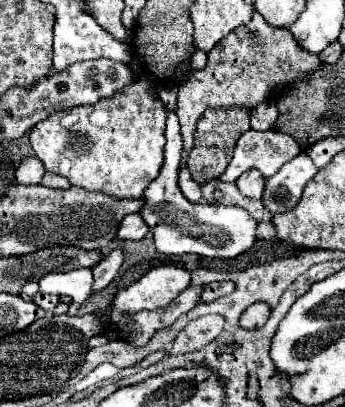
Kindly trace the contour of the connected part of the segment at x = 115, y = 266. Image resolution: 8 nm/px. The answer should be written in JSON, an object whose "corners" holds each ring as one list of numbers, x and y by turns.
{"corners":[[114,249,114,251,110,251,110,255,102,257,102,261,92,267,92,273,94,273,92,291,100,291,106,285,110,285,110,281,116,277,122,263,124,263,124,251,122,249]]}

